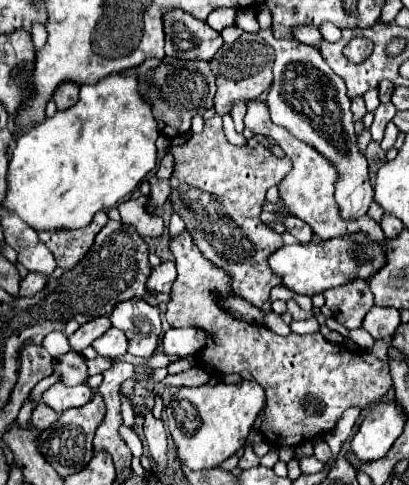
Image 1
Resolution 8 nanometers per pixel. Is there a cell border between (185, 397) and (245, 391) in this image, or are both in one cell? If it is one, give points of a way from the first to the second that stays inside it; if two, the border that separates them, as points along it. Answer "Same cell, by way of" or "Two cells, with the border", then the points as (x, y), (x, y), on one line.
Same cell, by way of (216, 393)

